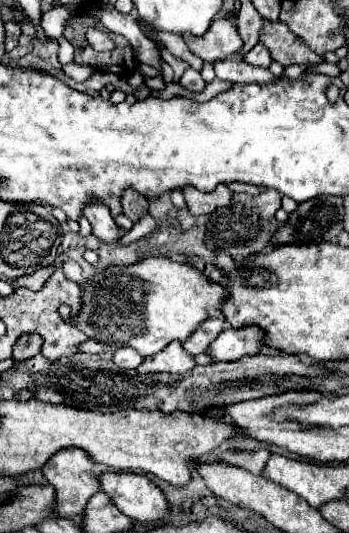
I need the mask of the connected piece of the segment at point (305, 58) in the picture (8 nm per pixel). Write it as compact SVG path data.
M266 22L262 28L260 42L270 50L272 58L278 60L282 66L292 66L292 64L316 66L324 62L282 22Z

